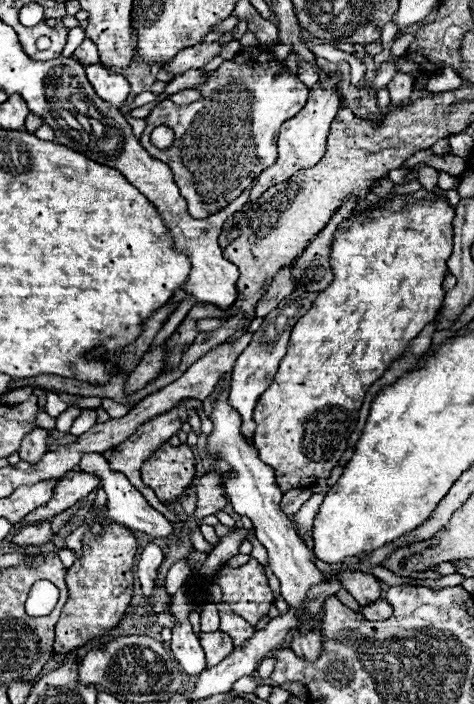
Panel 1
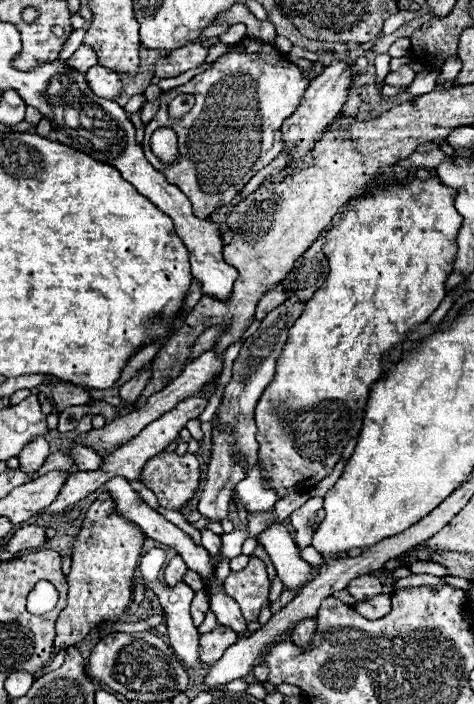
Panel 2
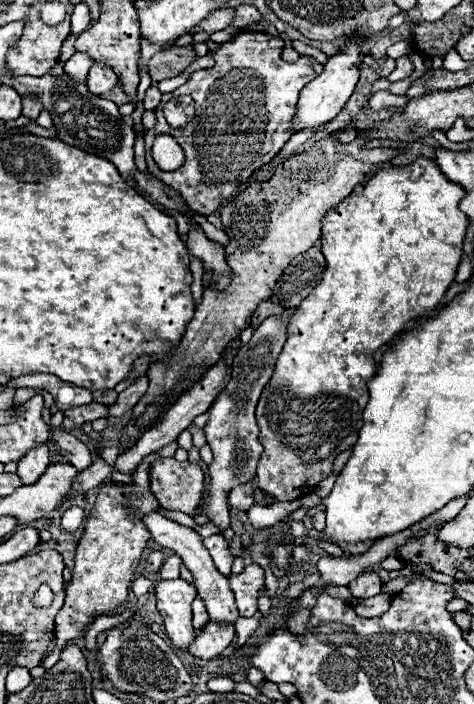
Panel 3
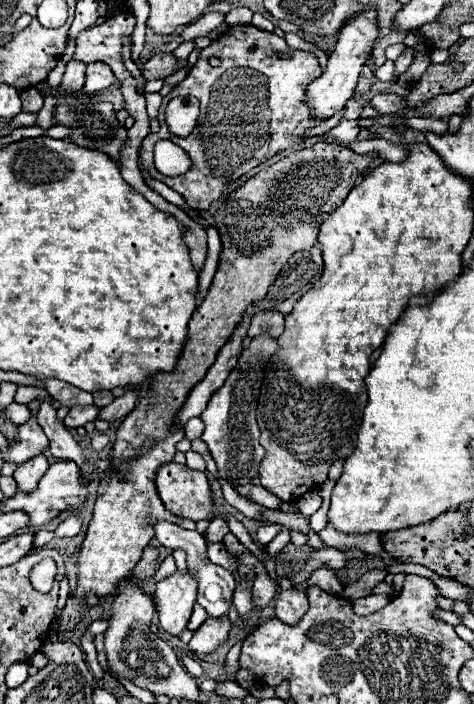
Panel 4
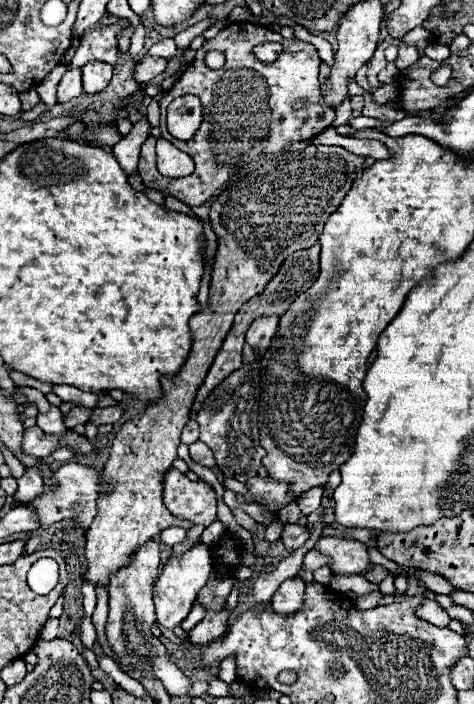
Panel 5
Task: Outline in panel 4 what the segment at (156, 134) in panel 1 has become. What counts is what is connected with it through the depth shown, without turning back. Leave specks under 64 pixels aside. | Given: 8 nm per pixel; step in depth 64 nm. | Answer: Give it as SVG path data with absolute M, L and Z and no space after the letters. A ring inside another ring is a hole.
M170 140L156 142L154 162L156 162L156 170L164 176L182 176L192 168L190 156L186 160L186 152L180 146L172 144Z

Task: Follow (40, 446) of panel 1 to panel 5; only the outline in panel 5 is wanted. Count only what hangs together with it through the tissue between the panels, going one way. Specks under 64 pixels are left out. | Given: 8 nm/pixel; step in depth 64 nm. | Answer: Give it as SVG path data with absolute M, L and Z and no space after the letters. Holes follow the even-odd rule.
M34 466L34 468L26 470L22 478L18 478L18 492L14 494L14 500L20 504L32 502L42 492L44 492L44 484L42 484L42 476L40 476L40 468Z

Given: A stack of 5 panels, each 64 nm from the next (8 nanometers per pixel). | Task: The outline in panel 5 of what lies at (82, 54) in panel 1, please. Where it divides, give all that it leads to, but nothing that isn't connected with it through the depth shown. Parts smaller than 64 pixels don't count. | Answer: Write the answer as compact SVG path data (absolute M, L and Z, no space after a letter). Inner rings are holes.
M68 70L58 84L58 104L70 102L72 98L78 98L80 94L82 94L80 70Z

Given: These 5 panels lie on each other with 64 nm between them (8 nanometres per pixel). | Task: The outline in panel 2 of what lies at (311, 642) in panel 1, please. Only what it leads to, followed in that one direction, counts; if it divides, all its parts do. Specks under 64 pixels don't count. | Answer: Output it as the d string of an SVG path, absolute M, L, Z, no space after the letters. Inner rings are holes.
M304 618L300 622L294 624L294 628L290 630L290 636L294 640L296 646L302 646L302 648L308 648L310 646L310 640L312 640L312 634L314 634L314 620L312 618Z

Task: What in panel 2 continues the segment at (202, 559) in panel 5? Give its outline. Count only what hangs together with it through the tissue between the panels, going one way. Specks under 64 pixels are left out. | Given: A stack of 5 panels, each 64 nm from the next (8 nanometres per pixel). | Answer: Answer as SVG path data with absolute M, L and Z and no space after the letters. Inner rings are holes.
M158 582L154 594L158 596L160 606L164 608L170 646L188 668L200 668L202 664L198 656L200 634L190 618L190 602L194 598L194 590L186 582L178 582L174 586Z

